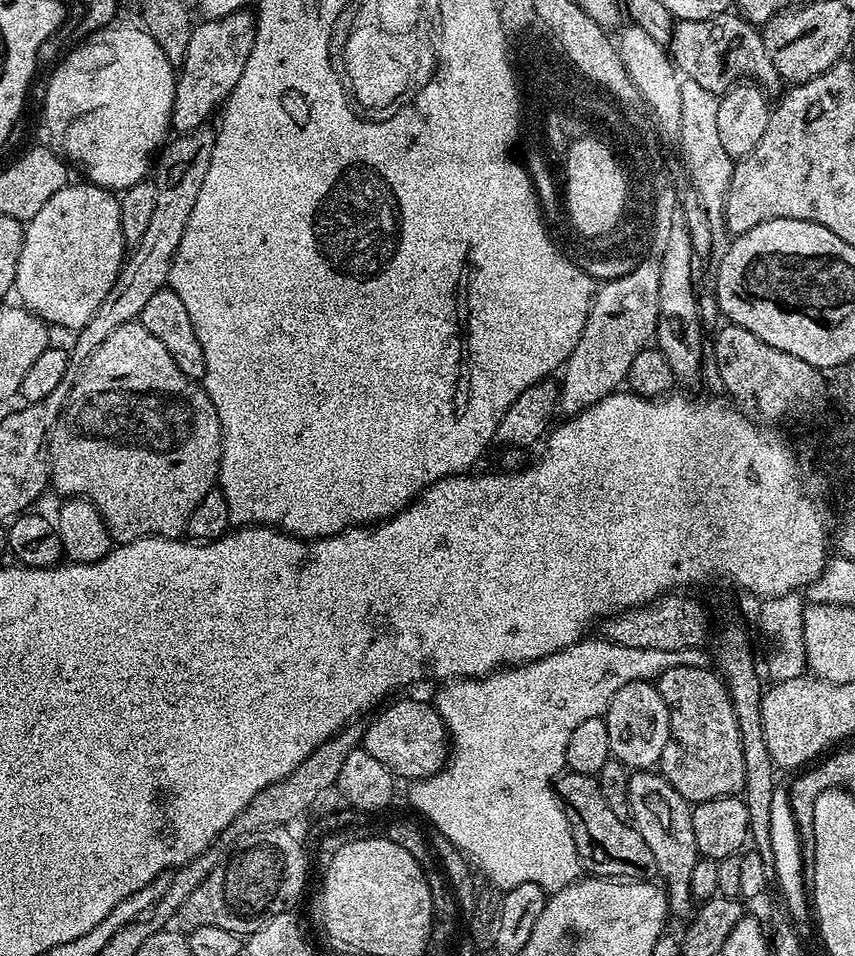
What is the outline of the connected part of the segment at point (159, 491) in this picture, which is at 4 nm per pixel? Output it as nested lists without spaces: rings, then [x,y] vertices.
[[[139,319],[126,322],[122,326],[118,326],[118,330],[114,330],[114,334],[110,334],[110,338],[106,338],[106,342],[102,342],[102,346],[98,346],[98,350],[94,350],[94,354],[91,358],[84,363],[83,368],[79,369],[78,375],[72,380],[72,389],[70,394],[66,398],[64,408],[60,411],[59,418],[54,422],[52,431],[48,433],[48,454],[50,457],[50,484],[54,489],[57,488],[61,492],[61,497],[84,497],[87,500],[91,500],[97,510],[101,514],[101,518],[105,522],[105,526],[108,528],[108,533],[111,539],[116,544],[129,544],[131,540],[137,540],[143,536],[170,536],[173,538],[180,538],[185,535],[188,519],[190,514],[194,514],[194,506],[198,506],[198,502],[202,502],[202,498],[206,498],[208,492],[213,491],[217,487],[220,478],[220,459],[222,458],[222,426],[218,422],[218,410],[214,410],[214,402],[210,402],[210,398],[206,394],[206,390],[197,381],[189,378],[186,374],[182,374],[182,370],[178,370],[178,366],[174,363],[174,358],[170,358],[170,352],[166,350],[166,346],[162,346],[162,342],[158,342],[158,338],[154,338],[154,334],[150,334],[150,330],[146,330],[146,326],[140,324]]]

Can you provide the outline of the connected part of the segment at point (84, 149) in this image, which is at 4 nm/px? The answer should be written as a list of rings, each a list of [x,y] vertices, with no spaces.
[[[120,24],[107,28],[97,28],[88,36],[79,41],[77,48],[72,48],[64,56],[64,61],[52,72],[52,77],[48,80],[48,89],[44,92],[44,125],[40,128],[39,143],[43,147],[55,152],[57,156],[63,158],[73,169],[81,172],[83,179],[89,184],[97,184],[99,188],[109,190],[125,191],[132,185],[143,181],[149,173],[152,157],[160,150],[165,143],[171,129],[171,117],[173,112],[173,100],[176,93],[176,68],[170,60],[166,58],[165,51],[154,41],[150,35],[146,34],[134,24]]]

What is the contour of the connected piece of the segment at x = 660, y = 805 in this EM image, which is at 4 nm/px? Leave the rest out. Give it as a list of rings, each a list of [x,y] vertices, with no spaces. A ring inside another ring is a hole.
[[[636,770],[628,777],[628,814],[632,827],[642,834],[642,842],[654,854],[655,871],[668,896],[668,911],[673,917],[687,917],[693,911],[690,874],[698,859],[692,825],[692,808],[688,801],[670,786],[668,780],[652,770]]]

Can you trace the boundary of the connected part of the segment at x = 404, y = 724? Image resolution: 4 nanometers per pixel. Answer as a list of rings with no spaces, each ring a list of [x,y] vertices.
[[[395,700],[384,706],[389,708],[381,707],[380,717],[365,727],[362,747],[378,758],[378,762],[382,762],[393,777],[405,776],[408,782],[427,780],[445,767],[450,751],[448,732],[429,701],[427,704],[424,700]]]

